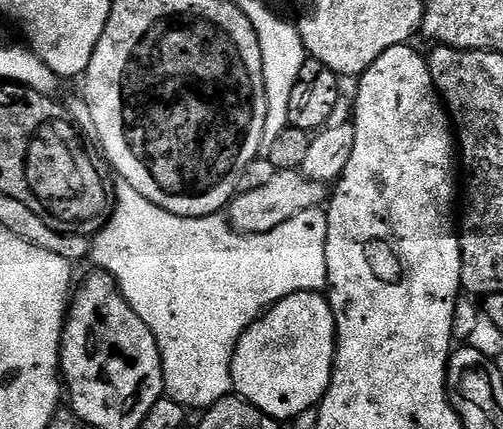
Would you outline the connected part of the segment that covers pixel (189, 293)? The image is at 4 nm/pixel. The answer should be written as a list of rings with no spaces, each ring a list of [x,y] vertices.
[[[128,180],[112,183],[116,209],[92,239],[91,262],[117,282],[121,295],[151,328],[161,353],[165,373],[165,394],[181,406],[204,412],[233,390],[233,349],[241,334],[279,300],[304,290],[324,291],[327,286],[327,213],[324,209],[304,210],[271,232],[239,234],[221,216],[184,218],[175,216],[142,196]]]

